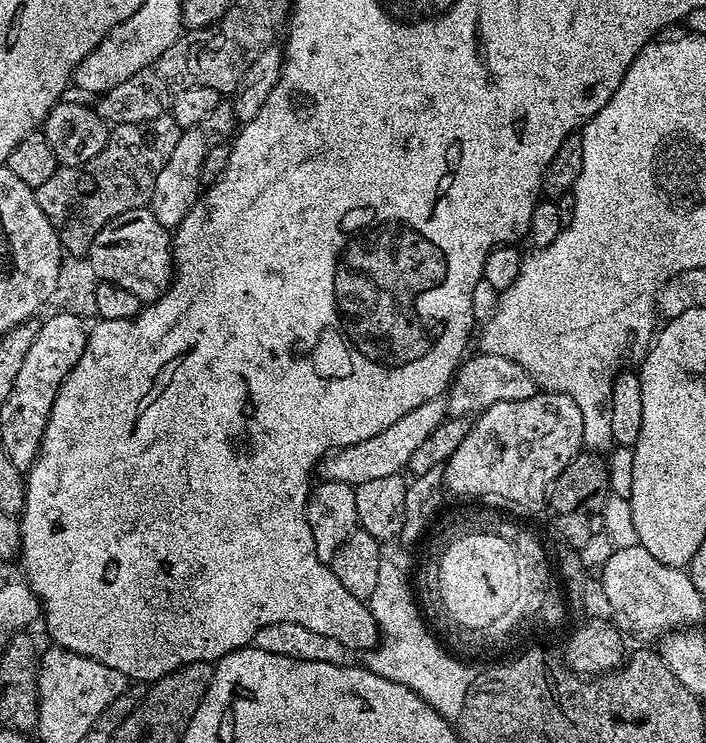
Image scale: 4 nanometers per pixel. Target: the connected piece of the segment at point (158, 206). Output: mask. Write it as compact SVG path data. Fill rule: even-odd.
M221 104L204 122L181 131L173 153L166 160L161 173L158 174L154 184L154 194L149 204L157 220L167 229L170 230L179 225L189 209L199 201L202 188L201 168L202 162L205 161L205 154L216 141L229 139L235 133L234 122L236 122L236 116L231 105Z

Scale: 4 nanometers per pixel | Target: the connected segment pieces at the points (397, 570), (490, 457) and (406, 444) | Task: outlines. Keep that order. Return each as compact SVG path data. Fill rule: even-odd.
M381 559L377 585L369 596L368 605L382 635L376 647L361 653L363 667L414 690L444 718L454 722L461 716L462 703L473 682L475 669L454 658L456 656L429 628L417 602L411 577L396 561Z
M537 390L530 398L522 398L516 402L498 402L494 406L485 408L483 412L475 417L472 429L468 431L466 438L462 438L458 450L454 450L454 454L450 454L450 458L442 466L444 486L451 495L453 492L456 496L493 496L496 500L509 500L510 503L517 504L520 508L536 508L539 504L541 507L547 501L548 490L551 488L552 483L558 478L558 474L562 474L562 470L566 470L568 463L581 452L583 443L582 410L578 410L578 402L574 402L574 398L570 398L566 394Z
M437 398L422 402L410 414L402 414L398 422L386 426L382 434L374 434L374 438L366 438L366 442L354 442L345 448L334 448L318 465L320 480L333 480L353 486L362 482L370 482L374 478L386 478L403 473L410 462L410 454L418 450L418 445L429 434L434 434L436 427L446 419L446 404Z

